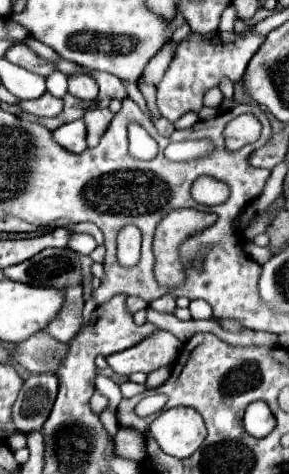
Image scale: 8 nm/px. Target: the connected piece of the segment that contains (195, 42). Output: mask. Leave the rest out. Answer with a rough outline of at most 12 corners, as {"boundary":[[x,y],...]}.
{"boundary":[[190,33],[156,87],[168,121],[202,109],[224,77],[238,83],[264,35]]}

